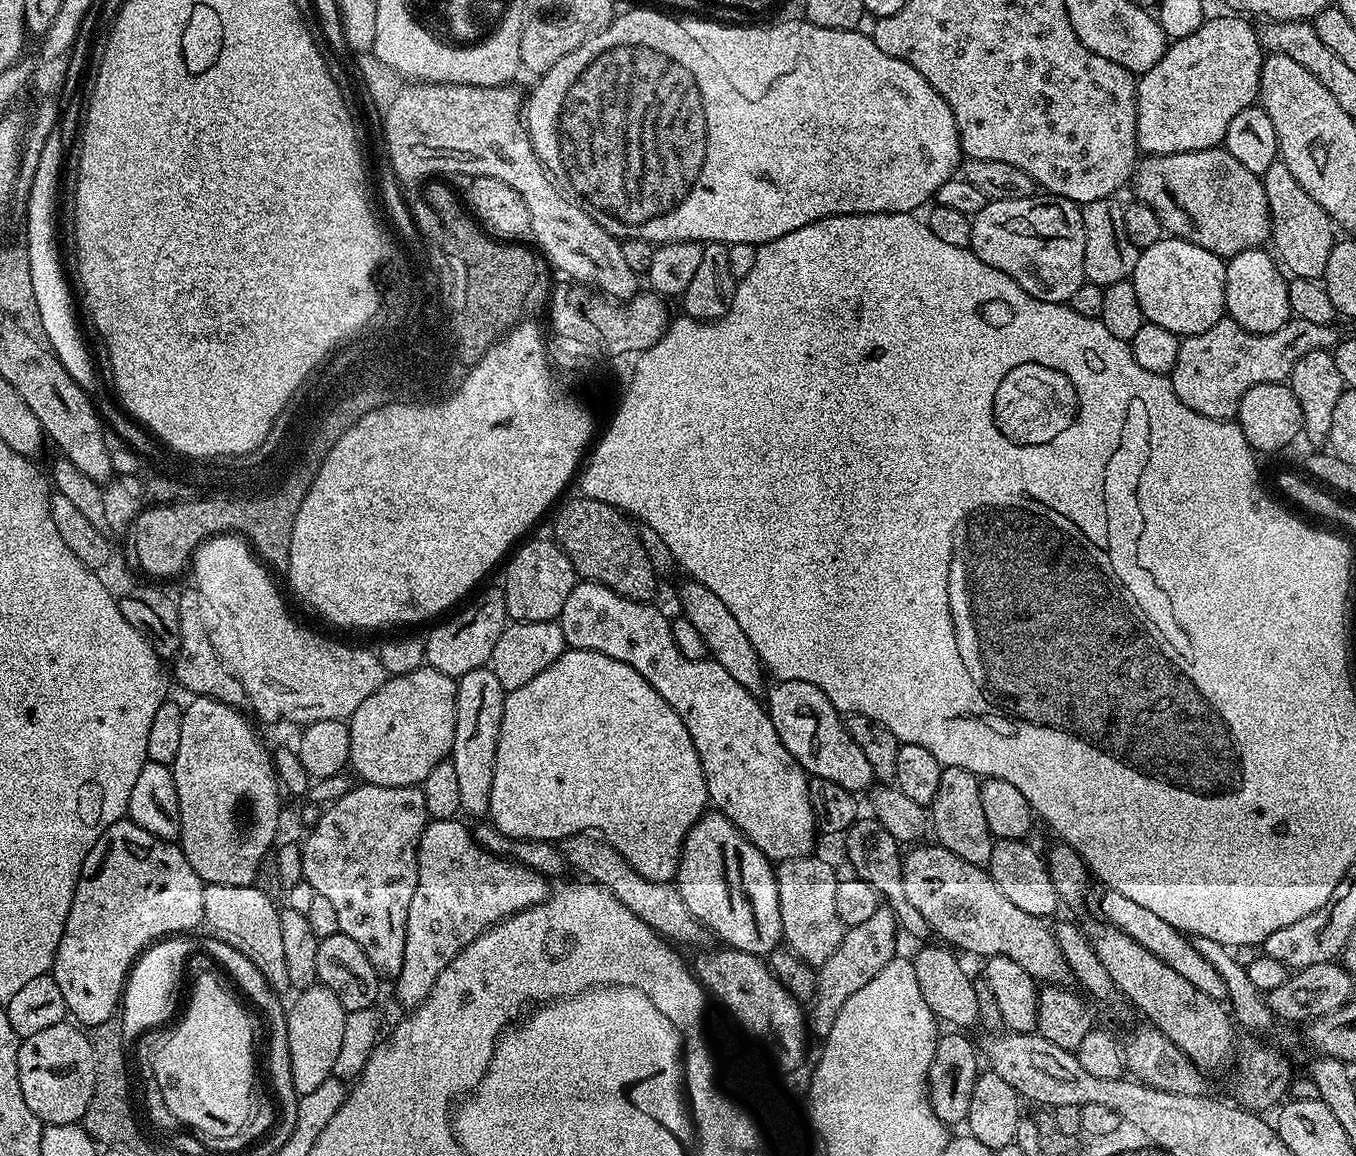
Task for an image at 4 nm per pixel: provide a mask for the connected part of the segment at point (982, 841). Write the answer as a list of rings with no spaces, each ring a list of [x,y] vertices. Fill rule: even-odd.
[[[945,768],[938,781],[938,794],[930,805],[930,828],[938,839],[939,847],[966,858],[966,862],[986,866],[990,862],[990,850],[994,837],[986,826],[986,813],[982,810],[981,781],[972,772],[961,768]]]

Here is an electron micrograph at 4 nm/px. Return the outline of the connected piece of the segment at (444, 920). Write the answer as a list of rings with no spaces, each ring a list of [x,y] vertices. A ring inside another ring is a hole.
[[[460,818],[429,819],[416,851],[418,886],[414,886],[414,898],[410,898],[410,910],[406,914],[406,954],[402,970],[394,977],[396,996],[408,1010],[428,997],[438,974],[474,938],[499,920],[531,904],[540,904],[550,891],[549,881],[542,873],[488,852],[476,843],[463,822]]]

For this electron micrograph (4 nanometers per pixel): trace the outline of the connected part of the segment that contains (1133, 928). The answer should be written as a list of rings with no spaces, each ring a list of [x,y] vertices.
[[[1107,889],[1102,892],[1103,896],[1100,900],[1101,916],[1112,927],[1122,930],[1128,937],[1134,938],[1139,945],[1146,950],[1150,950],[1155,957],[1162,959],[1172,970],[1177,970],[1182,978],[1186,978],[1190,982],[1190,986],[1194,986],[1198,990],[1202,990],[1202,994],[1210,994],[1217,998],[1227,997],[1226,982],[1222,982],[1222,974],[1218,974],[1218,970],[1214,970],[1214,966],[1210,966],[1210,962],[1206,962],[1206,958],[1202,958],[1202,954],[1198,954],[1198,950],[1193,946],[1191,939],[1180,932],[1176,927],[1170,926],[1168,922],[1164,922],[1158,914],[1153,914],[1144,906],[1136,905],[1130,898],[1123,897],[1117,891]]]

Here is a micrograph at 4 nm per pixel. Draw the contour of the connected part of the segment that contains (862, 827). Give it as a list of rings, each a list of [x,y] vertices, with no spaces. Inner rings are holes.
[[[874,818],[867,819],[856,819],[842,836],[844,852],[848,855],[853,870],[856,871],[853,872],[855,879],[870,882],[870,886],[874,886],[874,890],[880,893],[883,903],[892,909],[897,925],[903,931],[905,928],[914,939],[924,940],[930,936],[926,918],[922,918],[922,914],[918,914],[918,909],[910,906],[910,898],[906,898],[906,886],[902,886],[902,866],[904,865],[902,845],[894,838],[894,834],[890,834],[890,830],[886,830],[886,826],[882,826]]]

